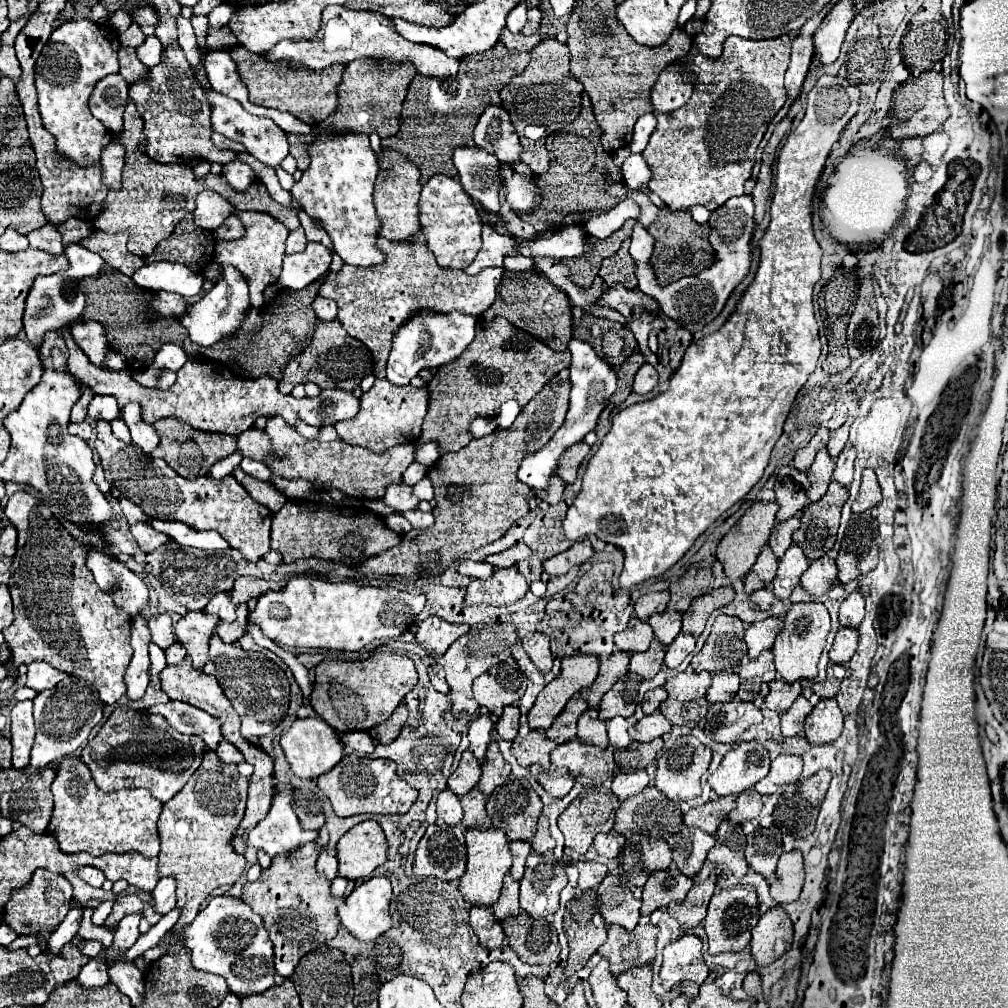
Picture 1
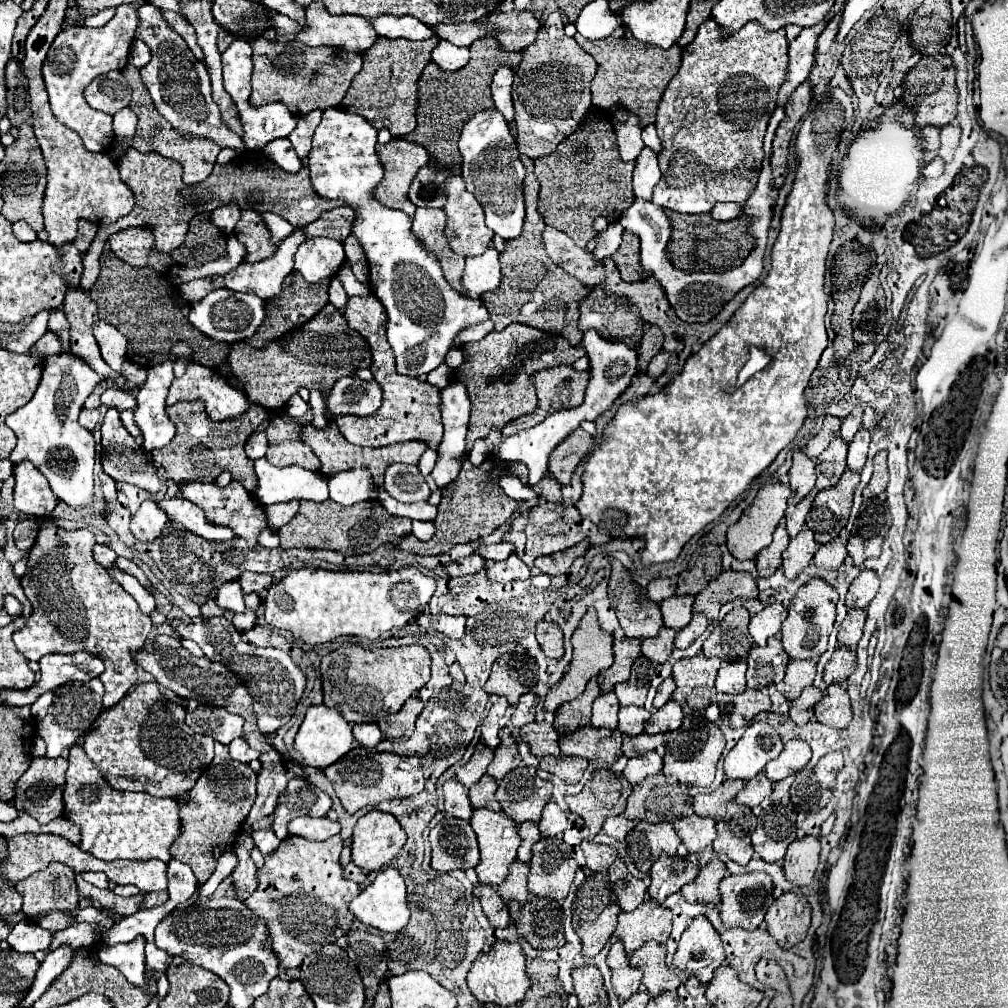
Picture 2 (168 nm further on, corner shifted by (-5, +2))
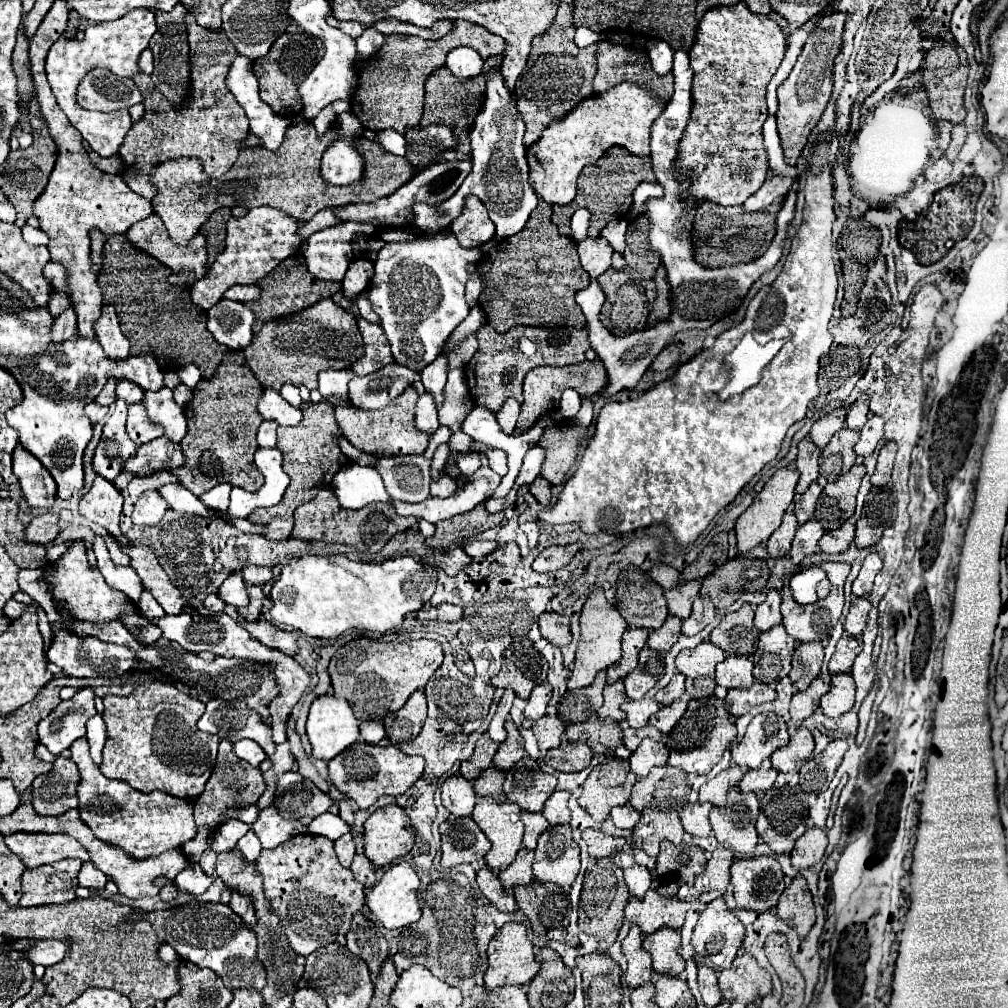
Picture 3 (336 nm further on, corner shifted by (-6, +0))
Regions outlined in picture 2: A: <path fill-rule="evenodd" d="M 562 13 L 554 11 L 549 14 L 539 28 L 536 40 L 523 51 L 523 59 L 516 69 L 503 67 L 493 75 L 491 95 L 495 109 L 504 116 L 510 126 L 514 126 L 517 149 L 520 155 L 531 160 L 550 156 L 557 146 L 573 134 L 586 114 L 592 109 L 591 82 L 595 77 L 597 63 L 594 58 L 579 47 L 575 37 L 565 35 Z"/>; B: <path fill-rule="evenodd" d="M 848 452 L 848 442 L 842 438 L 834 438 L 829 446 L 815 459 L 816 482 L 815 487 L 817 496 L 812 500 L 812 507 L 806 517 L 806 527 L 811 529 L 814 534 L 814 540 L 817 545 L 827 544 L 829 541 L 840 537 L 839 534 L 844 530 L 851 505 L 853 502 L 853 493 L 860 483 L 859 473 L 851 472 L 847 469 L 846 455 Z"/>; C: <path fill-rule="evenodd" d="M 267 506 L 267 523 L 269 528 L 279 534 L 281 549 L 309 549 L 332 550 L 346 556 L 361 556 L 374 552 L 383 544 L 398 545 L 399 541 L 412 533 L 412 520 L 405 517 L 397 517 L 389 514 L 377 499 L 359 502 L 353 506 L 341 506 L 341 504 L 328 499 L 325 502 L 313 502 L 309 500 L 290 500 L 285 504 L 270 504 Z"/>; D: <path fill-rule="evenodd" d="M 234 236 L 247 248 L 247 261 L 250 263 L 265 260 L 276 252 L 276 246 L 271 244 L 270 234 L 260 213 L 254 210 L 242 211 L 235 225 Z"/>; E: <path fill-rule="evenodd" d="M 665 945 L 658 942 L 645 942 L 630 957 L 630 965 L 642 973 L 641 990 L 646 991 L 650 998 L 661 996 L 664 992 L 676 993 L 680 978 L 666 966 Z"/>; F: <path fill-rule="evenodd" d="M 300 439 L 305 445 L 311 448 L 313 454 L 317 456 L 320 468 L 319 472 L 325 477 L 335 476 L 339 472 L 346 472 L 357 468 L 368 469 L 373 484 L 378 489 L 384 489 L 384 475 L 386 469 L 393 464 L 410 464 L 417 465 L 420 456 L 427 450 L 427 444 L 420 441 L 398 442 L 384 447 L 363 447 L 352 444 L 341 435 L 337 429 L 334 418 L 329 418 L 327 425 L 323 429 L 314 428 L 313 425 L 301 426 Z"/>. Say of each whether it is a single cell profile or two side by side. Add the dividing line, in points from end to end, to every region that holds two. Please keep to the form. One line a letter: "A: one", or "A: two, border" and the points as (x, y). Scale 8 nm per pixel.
A: two, border (514, 69), (510, 92), (514, 125)
B: two, border (846, 468), (833, 485), (820, 490)
C: two, border (300, 501), (294, 516), (276, 531)
D: one
E: one
F: one

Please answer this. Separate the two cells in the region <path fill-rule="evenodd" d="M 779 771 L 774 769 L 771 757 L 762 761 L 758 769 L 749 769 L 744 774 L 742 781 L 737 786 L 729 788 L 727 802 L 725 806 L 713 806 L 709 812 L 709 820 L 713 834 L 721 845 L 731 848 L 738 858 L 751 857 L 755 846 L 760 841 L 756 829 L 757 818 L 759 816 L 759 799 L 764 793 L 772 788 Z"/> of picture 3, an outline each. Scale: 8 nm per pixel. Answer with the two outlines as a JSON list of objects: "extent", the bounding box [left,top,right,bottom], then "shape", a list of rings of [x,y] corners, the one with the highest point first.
[{"extent":[737,757,779,798],"shape":[[[771,757],[762,761],[758,769],[749,769],[742,781],[737,785],[740,790],[747,793],[756,793],[759,798],[772,788],[779,771],[774,769]]]},{"extent":[709,786,760,858],"shape":[[[732,786],[725,806],[713,806],[709,820],[713,834],[721,845],[731,848],[738,858],[751,857],[760,841],[756,829],[759,816],[759,796]]]}]

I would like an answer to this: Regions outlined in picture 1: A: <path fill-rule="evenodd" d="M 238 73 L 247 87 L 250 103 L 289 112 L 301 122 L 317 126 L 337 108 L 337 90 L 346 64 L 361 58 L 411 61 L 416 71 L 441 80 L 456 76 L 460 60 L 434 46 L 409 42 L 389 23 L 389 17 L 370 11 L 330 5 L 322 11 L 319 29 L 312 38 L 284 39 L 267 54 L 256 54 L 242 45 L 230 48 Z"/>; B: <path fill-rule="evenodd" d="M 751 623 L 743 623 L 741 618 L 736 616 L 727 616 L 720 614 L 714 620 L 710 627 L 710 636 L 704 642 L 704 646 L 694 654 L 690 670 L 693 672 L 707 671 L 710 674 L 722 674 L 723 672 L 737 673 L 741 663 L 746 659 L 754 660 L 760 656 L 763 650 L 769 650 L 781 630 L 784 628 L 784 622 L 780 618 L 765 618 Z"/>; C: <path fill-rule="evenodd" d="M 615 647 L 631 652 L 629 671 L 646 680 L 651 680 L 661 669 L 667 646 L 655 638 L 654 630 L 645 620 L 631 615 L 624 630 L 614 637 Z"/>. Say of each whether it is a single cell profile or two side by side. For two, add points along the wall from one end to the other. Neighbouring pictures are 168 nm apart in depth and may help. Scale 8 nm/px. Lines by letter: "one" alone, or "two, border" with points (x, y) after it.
A: two, border (265, 55), (271, 61), (290, 60), (314, 70), (322, 69), (336, 62), (345, 65)
B: two, border (746, 624), (743, 639), (748, 658)
C: two, border (654, 636), (646, 649), (631, 653)

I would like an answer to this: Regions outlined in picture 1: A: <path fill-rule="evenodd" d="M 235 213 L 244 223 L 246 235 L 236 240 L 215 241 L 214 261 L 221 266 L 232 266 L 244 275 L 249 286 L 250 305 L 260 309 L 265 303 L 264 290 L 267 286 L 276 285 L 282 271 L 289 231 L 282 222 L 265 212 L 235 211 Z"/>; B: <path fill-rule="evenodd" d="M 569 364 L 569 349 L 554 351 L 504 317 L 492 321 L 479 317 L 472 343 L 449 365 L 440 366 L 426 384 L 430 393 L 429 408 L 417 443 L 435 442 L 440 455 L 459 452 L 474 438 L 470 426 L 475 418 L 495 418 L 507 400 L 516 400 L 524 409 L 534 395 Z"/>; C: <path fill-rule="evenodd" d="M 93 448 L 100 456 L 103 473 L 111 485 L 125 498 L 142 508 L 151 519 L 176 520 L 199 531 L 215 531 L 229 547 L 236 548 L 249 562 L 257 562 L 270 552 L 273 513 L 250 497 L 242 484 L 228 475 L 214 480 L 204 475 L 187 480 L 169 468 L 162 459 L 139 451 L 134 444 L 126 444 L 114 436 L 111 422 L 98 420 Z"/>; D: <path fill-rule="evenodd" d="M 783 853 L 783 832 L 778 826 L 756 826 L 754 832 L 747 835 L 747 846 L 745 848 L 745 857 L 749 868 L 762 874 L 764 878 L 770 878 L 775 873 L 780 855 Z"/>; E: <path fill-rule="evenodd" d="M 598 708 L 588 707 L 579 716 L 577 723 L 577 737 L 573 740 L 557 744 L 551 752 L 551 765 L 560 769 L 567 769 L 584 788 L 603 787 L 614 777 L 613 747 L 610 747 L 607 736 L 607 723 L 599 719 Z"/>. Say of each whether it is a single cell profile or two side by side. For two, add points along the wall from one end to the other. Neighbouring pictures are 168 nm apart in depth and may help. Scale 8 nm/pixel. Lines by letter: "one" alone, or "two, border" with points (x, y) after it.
A: one
B: one
C: one
D: one
E: two, border (576, 737), (585, 742), (593, 742), (599, 747), (609, 745)

